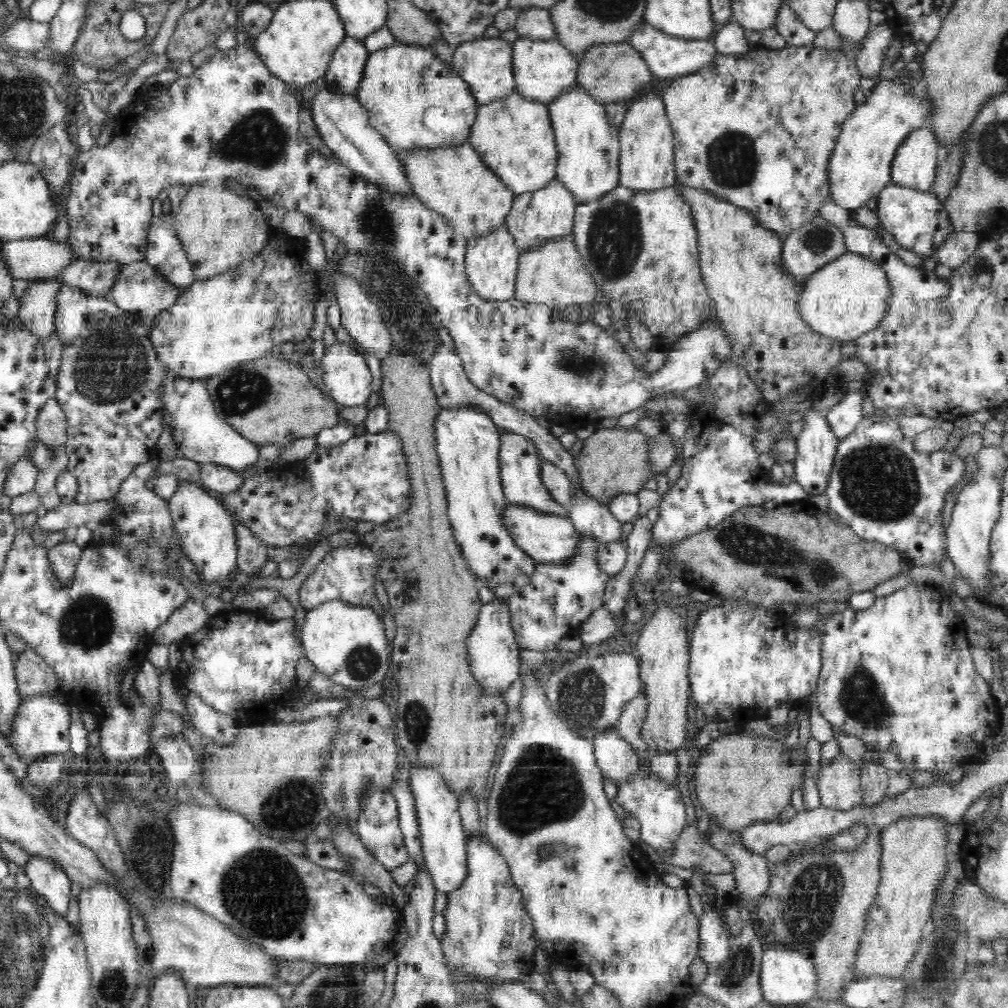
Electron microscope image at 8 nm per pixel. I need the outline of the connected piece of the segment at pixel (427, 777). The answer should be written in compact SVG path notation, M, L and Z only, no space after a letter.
M411 766L409 791L415 802L423 860L437 891L450 894L467 878L467 840L459 814L458 795L440 778L440 771Z

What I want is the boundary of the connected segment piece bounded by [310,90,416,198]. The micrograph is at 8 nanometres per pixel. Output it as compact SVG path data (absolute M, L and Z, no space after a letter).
M320 90L310 103L312 103L310 112L317 132L342 164L350 167L367 182L376 183L376 185L384 187L384 190L389 192L389 194L392 192L397 194L397 196L416 198L416 194L411 191L411 184L407 183L407 176L405 176L405 170L403 170L403 164L401 164L401 153L396 153L394 148L370 125L368 111L364 109L364 106L354 96L339 95L328 90Z

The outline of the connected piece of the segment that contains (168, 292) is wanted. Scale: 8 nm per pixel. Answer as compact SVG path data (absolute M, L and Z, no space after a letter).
M144 260L123 264L108 296L111 297L118 308L139 313L144 320L144 324L151 326L160 312L170 308L178 300L180 294L176 291L176 287L172 287L172 283L168 283L162 275L156 272L154 267Z

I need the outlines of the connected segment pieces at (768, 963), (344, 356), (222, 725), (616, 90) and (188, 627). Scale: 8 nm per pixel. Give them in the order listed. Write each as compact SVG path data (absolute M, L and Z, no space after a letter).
M768 946L763 951L763 961L760 971L761 991L763 1000L772 1004L798 1004L815 998L817 976L813 962L801 952L788 950L780 946Z
M334 344L326 350L326 356L322 357L324 386L332 400L341 406L362 406L368 402L372 394L372 374L366 364L366 356L360 356L356 350L352 350L346 344Z
M190 692L184 704L194 728L202 734L206 741L226 745L236 740L240 727L234 718L214 710L199 696L192 695Z
M627 41L619 43L599 44L590 47L579 60L579 75L576 85L583 89L590 97L606 106L608 102L616 103L640 94L644 86L654 78L652 70L641 54L632 48Z
M189 598L168 618L165 624L152 632L150 641L152 644L167 646L175 641L181 643L187 635L204 628L211 618L201 602L197 604L192 598Z

